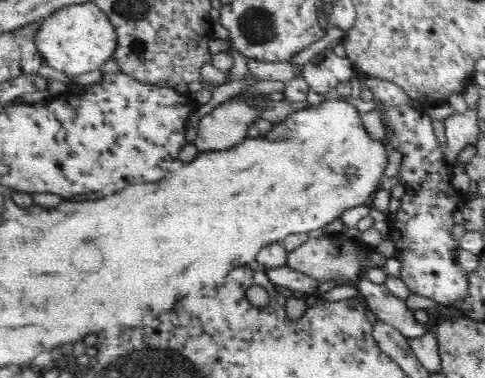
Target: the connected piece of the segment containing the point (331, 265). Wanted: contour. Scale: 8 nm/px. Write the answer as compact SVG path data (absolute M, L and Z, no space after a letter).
M345 233L323 235L319 238L310 238L291 252L288 252L287 266L309 275L317 281L325 282L338 278L348 279L353 282L367 270L367 267L380 266L384 270L387 259L376 250L376 246L366 245L364 242L348 238Z

